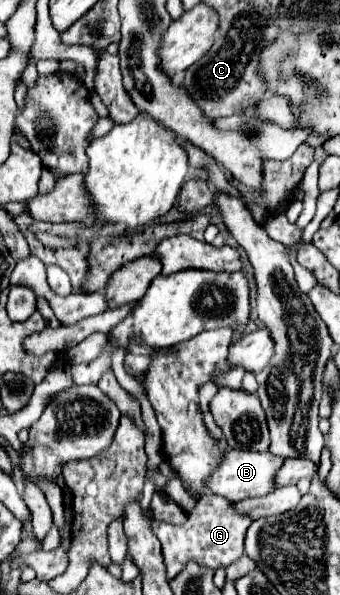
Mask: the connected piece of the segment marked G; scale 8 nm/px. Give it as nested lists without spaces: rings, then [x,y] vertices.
[[[204,494],[200,502],[196,504],[194,512],[188,516],[186,524],[182,526],[172,526],[172,524],[154,520],[152,532],[162,544],[168,578],[174,578],[178,572],[182,572],[188,560],[196,560],[198,564],[208,566],[212,570],[216,570],[218,566],[228,566],[234,560],[238,560],[244,554],[244,534],[250,522],[252,520],[248,520],[248,516],[238,516],[232,510],[230,500],[216,494]]]

